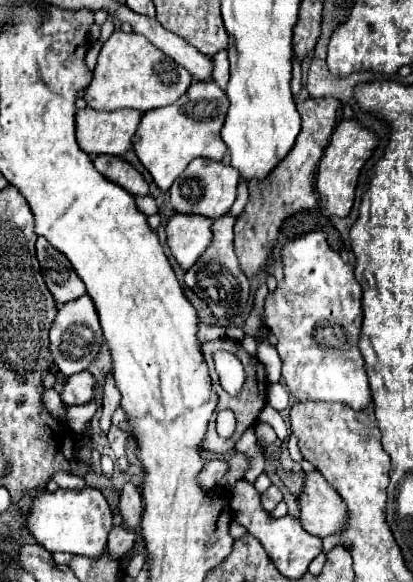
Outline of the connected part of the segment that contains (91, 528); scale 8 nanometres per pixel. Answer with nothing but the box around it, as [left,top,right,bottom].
[25,487,113,559]

